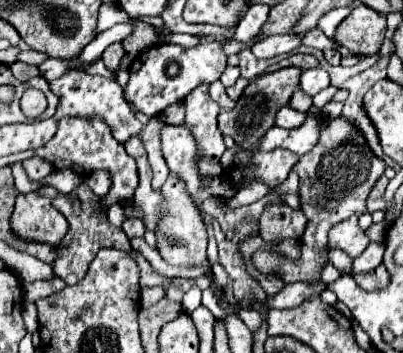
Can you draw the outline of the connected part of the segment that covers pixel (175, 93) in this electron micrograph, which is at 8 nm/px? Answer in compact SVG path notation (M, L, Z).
M214 40L214 42L204 42L198 44L194 48L182 48L176 44L156 44L154 48L148 48L146 52L142 52L140 56L134 58L132 66L130 66L130 78L128 84L124 86L124 98L142 113L149 117L162 114L170 104L176 102L184 102L184 98L198 86L198 84L210 84L214 80L220 78L220 74L224 72L226 66L226 52L222 50L222 42Z

